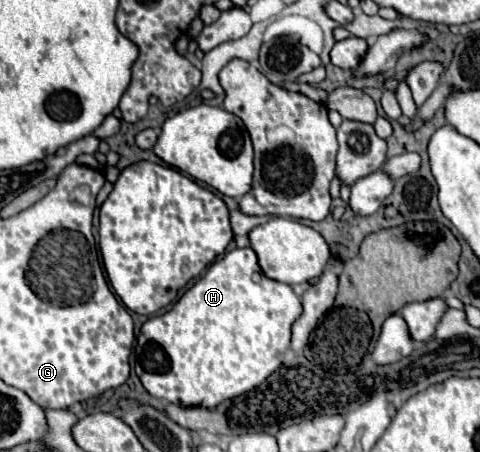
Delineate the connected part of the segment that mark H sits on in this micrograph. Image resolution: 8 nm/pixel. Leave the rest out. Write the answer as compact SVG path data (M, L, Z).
M235 248L217 260L169 312L149 318L143 324L135 348L135 372L145 390L155 398L165 398L179 406L213 408L223 400L257 388L283 364L283 356L291 344L291 326L299 314L301 302L291 286L265 278L251 248Z

